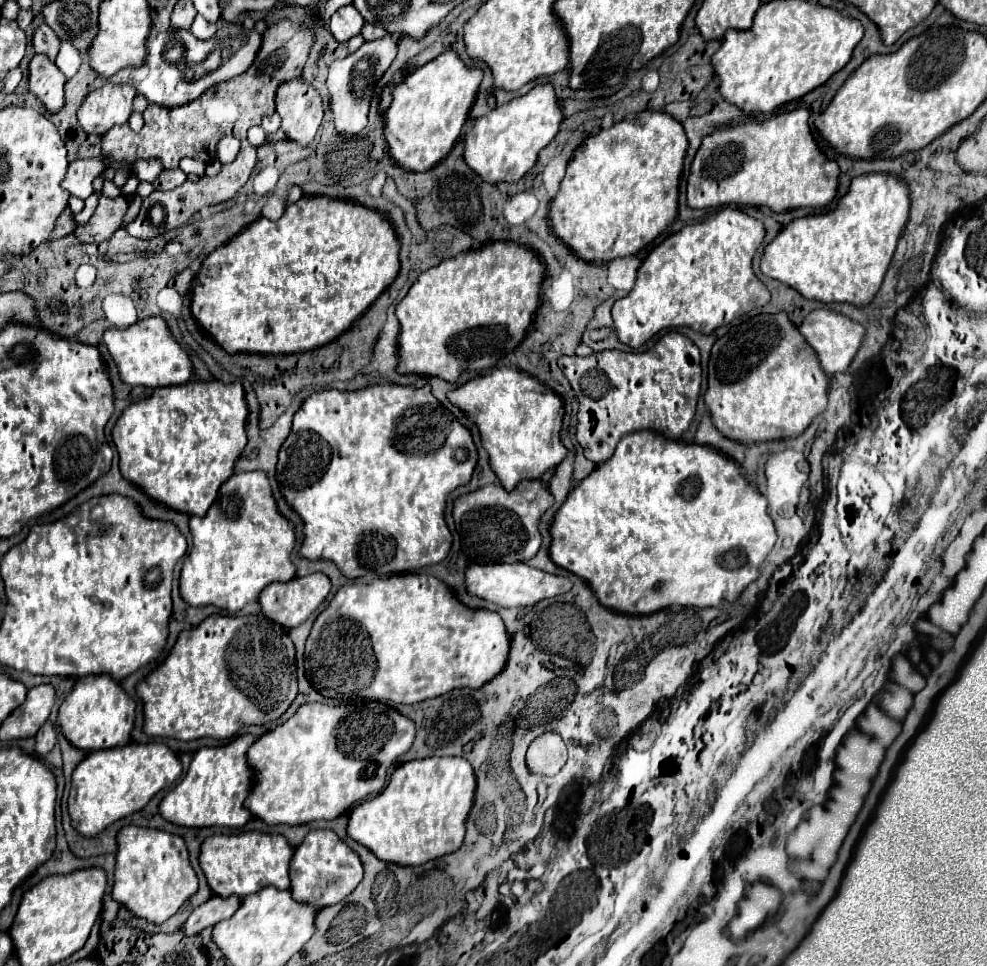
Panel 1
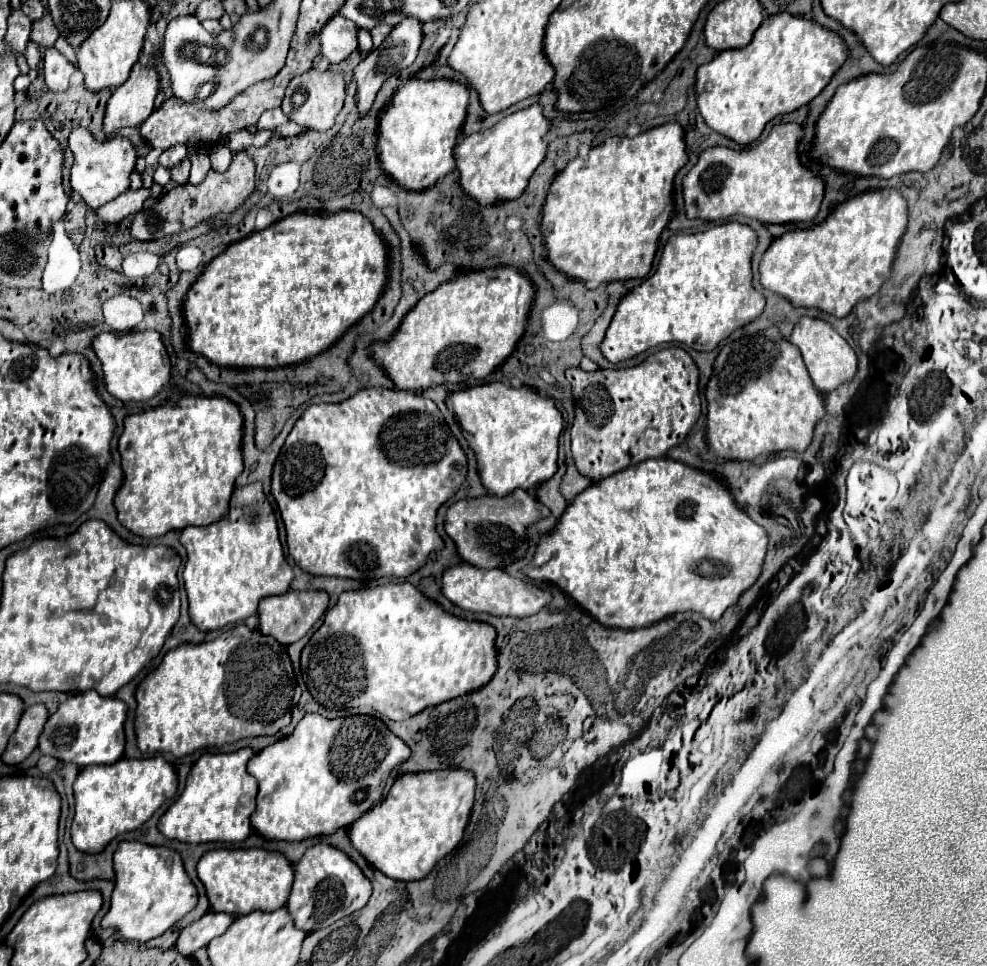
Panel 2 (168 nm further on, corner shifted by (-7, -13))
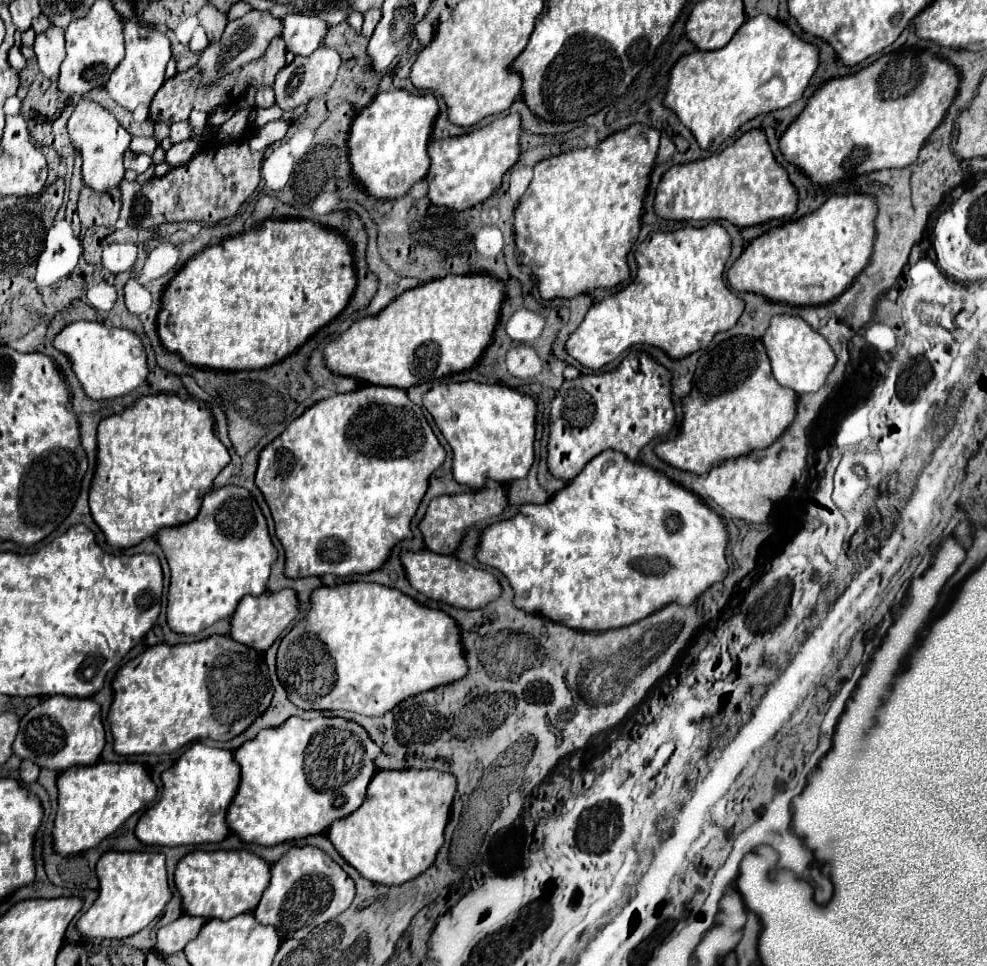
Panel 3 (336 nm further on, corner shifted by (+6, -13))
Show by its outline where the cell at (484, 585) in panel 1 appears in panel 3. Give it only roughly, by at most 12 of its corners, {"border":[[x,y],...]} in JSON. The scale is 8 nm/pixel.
{"border":[[401,550],[409,584],[455,608],[493,602],[493,574],[455,556]]}

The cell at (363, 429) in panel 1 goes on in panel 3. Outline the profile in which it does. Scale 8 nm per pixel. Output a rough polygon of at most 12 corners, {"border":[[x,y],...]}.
{"border":[[401,388],[259,454],[285,576],[377,570],[445,450]]}

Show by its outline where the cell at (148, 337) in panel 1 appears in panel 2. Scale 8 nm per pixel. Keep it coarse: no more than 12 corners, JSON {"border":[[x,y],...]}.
{"border":[[156,330],[92,346],[108,392],[150,400],[170,382],[172,364]]}

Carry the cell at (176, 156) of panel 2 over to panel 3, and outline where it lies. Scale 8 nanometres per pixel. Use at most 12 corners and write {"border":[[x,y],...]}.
{"border":[[189,120],[171,124],[171,142],[181,142],[193,136]]}

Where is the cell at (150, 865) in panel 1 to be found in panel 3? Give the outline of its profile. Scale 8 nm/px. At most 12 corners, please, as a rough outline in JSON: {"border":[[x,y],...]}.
{"border":[[105,852],[85,938],[129,938],[171,900],[165,856]]}

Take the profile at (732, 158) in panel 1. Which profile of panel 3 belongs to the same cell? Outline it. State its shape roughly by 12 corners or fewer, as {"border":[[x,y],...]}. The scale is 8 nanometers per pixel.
{"border":[[761,130],[667,170],[671,220],[789,218],[797,190]]}

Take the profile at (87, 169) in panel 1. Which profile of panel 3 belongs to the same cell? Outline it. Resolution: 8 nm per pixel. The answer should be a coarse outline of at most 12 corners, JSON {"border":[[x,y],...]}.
{"border":[[81,100],[69,138],[95,192],[119,186],[131,134]]}

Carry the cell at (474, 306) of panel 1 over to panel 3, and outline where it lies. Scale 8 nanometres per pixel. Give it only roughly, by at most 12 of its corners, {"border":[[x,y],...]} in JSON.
{"border":[[449,274],[353,322],[325,368],[403,390],[469,370],[503,284]]}

